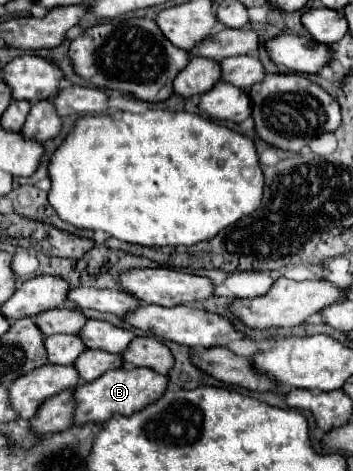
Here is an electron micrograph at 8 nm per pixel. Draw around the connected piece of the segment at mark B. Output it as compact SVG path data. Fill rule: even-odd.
M133 367L133 369L113 369L101 375L97 381L85 383L75 391L79 397L79 411L75 411L75 425L83 423L105 423L111 419L111 415L133 415L145 409L147 405L159 401L163 397L165 387L169 383L167 375L159 375L153 369L147 367Z

